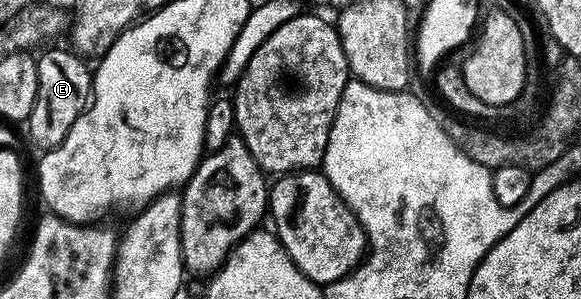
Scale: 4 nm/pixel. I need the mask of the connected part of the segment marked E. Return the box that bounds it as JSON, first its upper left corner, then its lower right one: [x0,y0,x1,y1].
[26,50,93,148]

